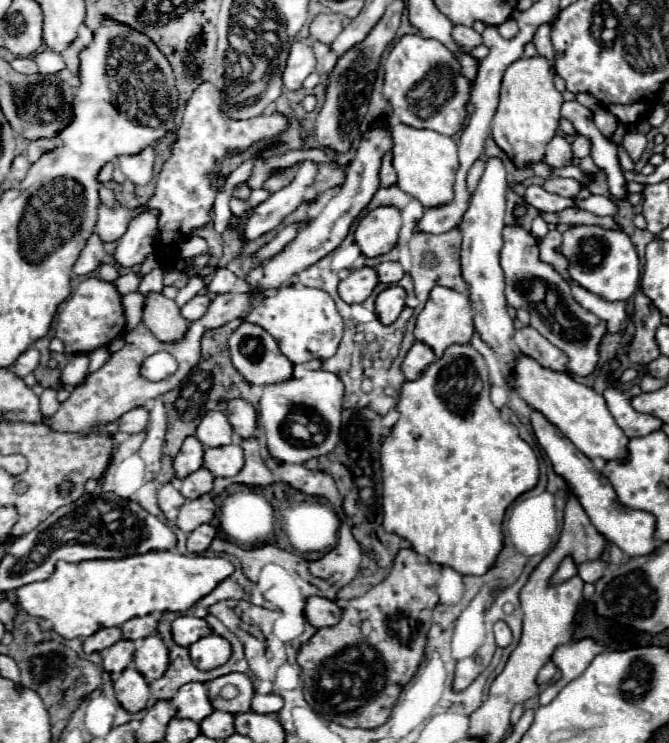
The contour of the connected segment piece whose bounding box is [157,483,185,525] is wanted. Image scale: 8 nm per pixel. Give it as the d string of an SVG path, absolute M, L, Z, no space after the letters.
M165 483L161 489L159 489L159 507L163 511L163 515L167 517L167 521L173 525L175 519L177 519L177 513L181 509L181 505L185 503L185 497L171 485L171 483Z

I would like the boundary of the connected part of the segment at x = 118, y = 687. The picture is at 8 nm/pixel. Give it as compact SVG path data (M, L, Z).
M127 667L115 679L115 695L125 711L137 713L137 711L145 709L145 705L147 705L149 685L141 677L141 673L137 673L135 667Z

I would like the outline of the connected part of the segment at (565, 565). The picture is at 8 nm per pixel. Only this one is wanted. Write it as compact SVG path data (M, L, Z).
M565 559L561 563L561 567L557 569L557 573L553 575L553 583L563 583L563 581L571 579L573 575L577 575L577 565L571 559Z

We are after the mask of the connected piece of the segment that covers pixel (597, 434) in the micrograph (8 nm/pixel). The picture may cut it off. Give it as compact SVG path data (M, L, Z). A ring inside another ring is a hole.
M527 355L517 357L513 387L517 389L519 397L529 407L541 411L589 459L601 457L605 461L613 461L613 459L625 461L629 437L625 437L621 427L615 423L615 419L611 417L611 413L605 405L603 395L599 395L595 389L591 389L583 383L577 383L567 373L557 373L557 371L545 369Z

